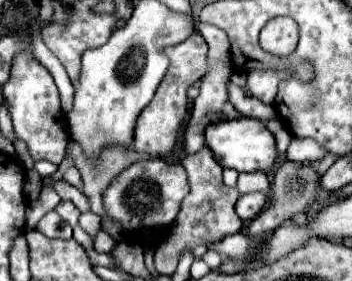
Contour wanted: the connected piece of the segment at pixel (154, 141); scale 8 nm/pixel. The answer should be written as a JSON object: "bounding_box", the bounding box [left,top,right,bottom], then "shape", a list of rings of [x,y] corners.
{"bounding_box":[134,31,208,157],"shape":[[[194,31],[192,37],[184,39],[182,43],[166,47],[164,53],[170,59],[170,67],[168,67],[162,83],[158,85],[154,99],[140,113],[138,123],[136,123],[136,135],[134,135],[134,149],[138,153],[148,153],[152,157],[166,157],[176,149],[180,129],[188,115],[188,89],[190,89],[190,85],[200,81],[204,77],[204,71],[208,69],[208,61],[206,61],[208,45],[204,43],[204,37],[198,31]]]}

